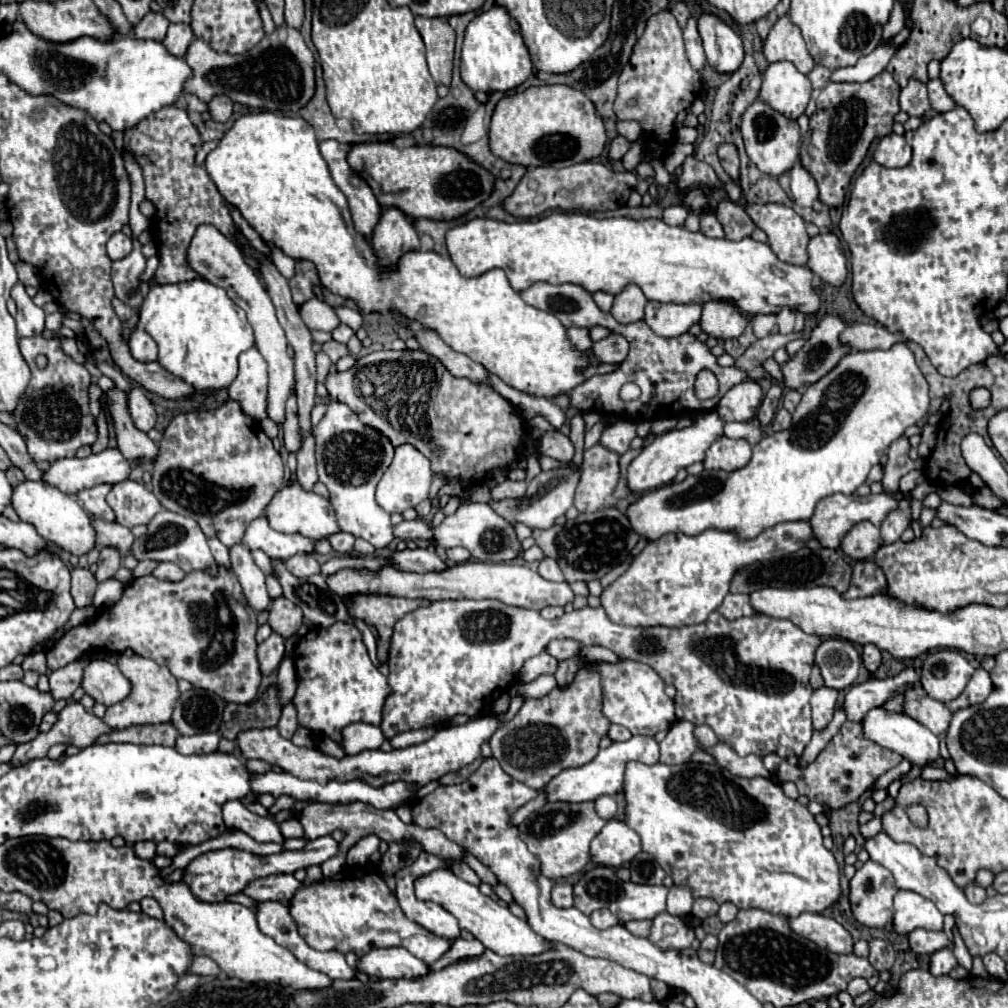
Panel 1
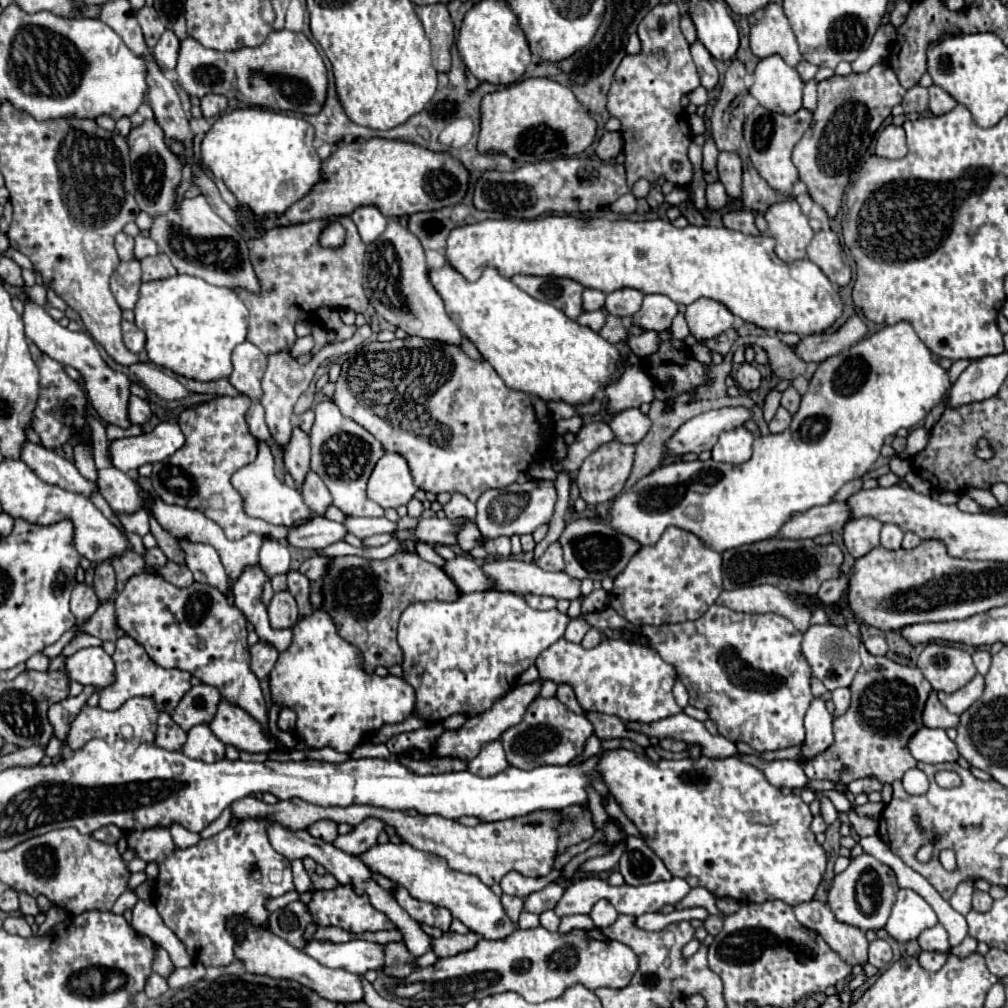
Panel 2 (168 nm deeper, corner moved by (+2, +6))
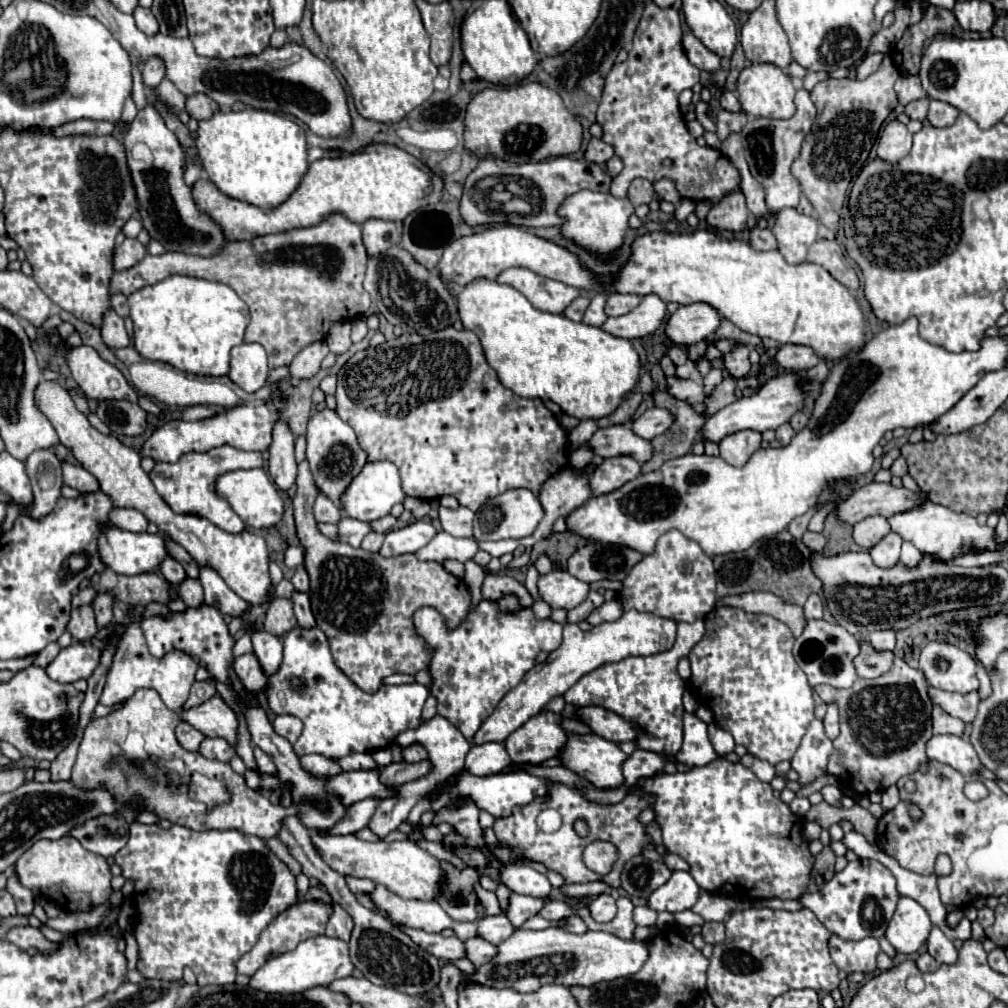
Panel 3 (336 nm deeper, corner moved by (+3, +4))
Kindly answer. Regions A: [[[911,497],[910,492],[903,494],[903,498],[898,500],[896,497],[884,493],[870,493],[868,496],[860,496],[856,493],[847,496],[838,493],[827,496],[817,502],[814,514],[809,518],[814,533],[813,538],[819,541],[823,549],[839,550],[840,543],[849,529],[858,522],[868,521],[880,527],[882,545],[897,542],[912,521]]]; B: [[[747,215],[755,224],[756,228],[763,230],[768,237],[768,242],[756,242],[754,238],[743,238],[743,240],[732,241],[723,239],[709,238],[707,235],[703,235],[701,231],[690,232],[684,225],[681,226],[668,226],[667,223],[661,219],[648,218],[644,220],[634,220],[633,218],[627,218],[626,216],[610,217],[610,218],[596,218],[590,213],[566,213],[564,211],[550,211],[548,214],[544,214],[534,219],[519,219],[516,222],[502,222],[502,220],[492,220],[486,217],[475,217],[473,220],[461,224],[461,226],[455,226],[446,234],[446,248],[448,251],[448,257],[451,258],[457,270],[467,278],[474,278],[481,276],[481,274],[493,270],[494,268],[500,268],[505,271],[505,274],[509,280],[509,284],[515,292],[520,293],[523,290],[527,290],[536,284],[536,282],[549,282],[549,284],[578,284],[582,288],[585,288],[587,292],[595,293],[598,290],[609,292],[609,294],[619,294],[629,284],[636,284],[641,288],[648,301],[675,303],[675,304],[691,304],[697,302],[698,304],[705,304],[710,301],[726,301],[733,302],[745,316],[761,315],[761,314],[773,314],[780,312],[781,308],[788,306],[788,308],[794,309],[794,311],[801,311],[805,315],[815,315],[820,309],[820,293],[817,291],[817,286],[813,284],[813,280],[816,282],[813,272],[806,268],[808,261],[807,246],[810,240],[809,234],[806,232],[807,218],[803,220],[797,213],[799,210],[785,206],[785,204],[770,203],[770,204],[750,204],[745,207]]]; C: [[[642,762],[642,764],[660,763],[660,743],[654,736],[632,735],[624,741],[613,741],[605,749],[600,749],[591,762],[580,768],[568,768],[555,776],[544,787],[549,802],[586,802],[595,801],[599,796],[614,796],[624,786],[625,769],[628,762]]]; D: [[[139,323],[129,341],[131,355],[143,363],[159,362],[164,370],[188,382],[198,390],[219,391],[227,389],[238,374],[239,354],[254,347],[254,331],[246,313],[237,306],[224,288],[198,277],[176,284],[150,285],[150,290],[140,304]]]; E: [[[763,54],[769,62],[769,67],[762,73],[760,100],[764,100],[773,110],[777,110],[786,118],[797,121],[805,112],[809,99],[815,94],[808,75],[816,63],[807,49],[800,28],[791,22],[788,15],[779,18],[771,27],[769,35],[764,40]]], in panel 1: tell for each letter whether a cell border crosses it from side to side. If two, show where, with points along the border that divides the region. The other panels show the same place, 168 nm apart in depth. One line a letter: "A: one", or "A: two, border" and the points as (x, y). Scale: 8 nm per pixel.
A: two, border (898, 500), (897, 506), (882, 520), (879, 524), (880, 526)
B: two, border (766, 242), (770, 249), (783, 261), (805, 266)
C: one
D: two, border (137, 327), (140, 327), (156, 344), (156, 361)
E: two, border (769, 63), (779, 60), (790, 61), (807, 75)

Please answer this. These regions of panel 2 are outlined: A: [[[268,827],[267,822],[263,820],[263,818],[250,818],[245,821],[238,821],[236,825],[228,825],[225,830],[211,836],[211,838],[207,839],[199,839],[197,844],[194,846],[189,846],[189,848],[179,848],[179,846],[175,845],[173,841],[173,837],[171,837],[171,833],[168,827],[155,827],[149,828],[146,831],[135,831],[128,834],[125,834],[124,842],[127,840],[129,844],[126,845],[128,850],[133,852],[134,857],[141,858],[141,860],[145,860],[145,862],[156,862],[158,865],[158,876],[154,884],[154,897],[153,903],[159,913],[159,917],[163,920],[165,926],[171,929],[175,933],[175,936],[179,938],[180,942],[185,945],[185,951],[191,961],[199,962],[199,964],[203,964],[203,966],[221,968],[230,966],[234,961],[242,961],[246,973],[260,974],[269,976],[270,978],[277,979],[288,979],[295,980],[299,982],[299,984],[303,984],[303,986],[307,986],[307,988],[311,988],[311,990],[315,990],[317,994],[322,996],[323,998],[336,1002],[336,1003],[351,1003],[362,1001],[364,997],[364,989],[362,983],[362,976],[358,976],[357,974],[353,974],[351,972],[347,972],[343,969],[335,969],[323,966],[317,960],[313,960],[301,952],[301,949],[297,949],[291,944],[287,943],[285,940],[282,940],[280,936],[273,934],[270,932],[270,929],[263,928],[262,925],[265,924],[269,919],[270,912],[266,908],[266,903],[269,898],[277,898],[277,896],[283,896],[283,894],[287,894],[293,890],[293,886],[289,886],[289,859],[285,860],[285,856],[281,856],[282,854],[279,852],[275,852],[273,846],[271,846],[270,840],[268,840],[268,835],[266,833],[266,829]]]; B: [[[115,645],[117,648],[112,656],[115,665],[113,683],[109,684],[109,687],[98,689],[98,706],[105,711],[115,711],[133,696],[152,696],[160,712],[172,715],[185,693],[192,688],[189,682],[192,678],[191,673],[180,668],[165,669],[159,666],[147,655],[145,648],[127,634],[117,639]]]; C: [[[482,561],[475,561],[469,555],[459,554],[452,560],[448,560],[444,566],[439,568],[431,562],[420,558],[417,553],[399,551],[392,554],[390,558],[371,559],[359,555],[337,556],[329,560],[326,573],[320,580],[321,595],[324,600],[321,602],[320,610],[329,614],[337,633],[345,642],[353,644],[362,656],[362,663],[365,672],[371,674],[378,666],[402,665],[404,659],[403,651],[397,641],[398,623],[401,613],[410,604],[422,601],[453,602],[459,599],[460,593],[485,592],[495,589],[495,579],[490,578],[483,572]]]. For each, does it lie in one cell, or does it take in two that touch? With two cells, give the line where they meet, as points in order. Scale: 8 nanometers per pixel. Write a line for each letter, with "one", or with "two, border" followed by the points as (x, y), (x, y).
A: two, border (261, 926), (248, 924), (245, 927), (244, 937), (233, 950), (234, 956), (237, 959)
B: one
C: two, border (442, 567), (442, 570), (460, 592)

